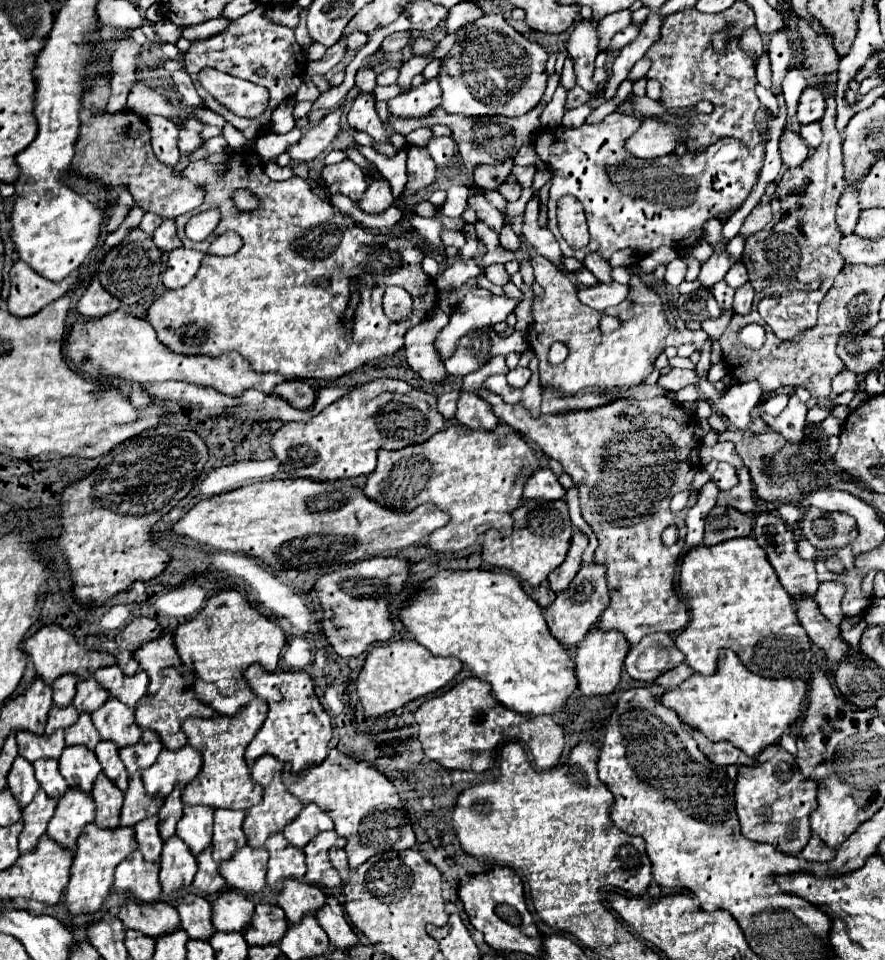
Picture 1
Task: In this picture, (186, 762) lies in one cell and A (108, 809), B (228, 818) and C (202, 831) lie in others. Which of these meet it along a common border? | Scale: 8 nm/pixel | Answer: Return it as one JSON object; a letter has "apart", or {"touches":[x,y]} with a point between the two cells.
{"A":"apart","B":"apart","C":"apart"}

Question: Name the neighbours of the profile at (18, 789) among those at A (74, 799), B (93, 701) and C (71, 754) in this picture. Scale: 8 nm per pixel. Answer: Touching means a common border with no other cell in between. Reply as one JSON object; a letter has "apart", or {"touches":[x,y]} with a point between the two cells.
{"A":"apart","B":"apart","C":"apart"}

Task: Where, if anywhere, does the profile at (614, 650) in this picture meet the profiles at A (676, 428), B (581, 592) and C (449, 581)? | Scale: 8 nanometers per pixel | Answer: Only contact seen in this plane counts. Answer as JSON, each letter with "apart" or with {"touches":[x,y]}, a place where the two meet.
{"A":{"touches":[615,630]},"B":{"touches":[586,633]},"C":{"touches":[576,675]}}

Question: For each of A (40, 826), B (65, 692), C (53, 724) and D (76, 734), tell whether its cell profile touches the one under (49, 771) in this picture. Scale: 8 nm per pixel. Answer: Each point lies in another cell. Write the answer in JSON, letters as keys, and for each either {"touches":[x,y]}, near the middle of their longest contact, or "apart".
{"A":{"touches":[48,794]},"B":"apart","C":"apart","D":"apart"}

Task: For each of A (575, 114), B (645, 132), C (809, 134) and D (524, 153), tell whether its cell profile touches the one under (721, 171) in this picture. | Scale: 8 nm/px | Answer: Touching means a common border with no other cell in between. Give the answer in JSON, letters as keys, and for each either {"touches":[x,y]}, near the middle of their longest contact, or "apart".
{"A":{"touches":[573,127]},"B":{"touches":[641,157]},"C":"apart","D":{"touches":[538,156]}}

